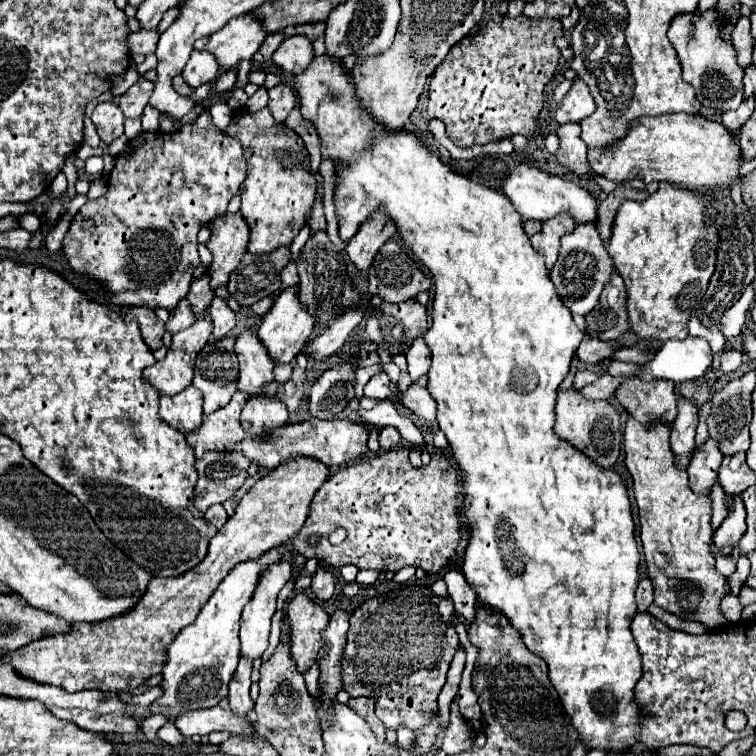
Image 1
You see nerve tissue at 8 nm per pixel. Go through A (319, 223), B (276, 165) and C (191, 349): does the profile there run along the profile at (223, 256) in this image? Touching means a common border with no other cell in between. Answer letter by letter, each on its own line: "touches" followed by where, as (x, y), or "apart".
A: apart
B: touches (248, 226)
C: apart

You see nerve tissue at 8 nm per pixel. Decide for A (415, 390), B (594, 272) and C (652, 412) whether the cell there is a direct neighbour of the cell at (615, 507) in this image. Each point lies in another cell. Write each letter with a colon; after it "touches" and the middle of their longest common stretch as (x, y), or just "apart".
A: touches (432, 398)
B: touches (559, 295)
C: apart

